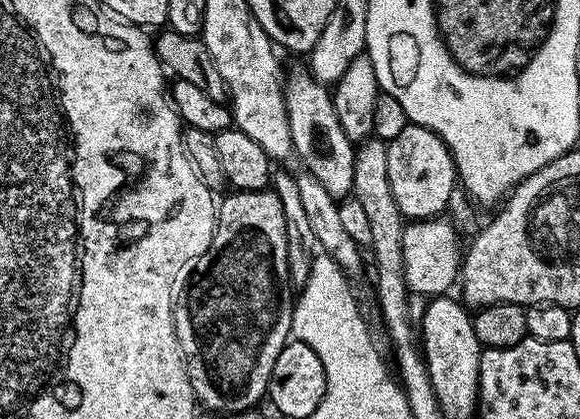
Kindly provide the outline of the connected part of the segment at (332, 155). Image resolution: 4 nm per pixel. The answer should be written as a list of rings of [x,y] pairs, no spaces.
[[[308,72],[294,74],[285,79],[286,107],[288,126],[292,128],[294,154],[303,162],[305,173],[315,180],[334,199],[342,200],[354,188],[354,151],[355,145],[344,136],[340,120],[336,120],[334,95],[323,83],[315,80]]]

